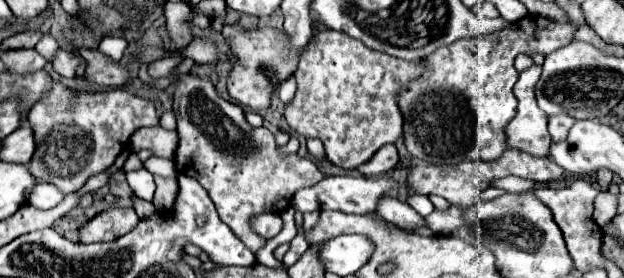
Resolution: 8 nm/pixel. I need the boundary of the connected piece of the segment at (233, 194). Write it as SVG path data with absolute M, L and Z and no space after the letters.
M181 74L175 84L173 110L177 114L179 132L175 156L177 170L185 172L185 158L191 160L191 168L195 170L199 184L209 192L219 218L247 244L249 250L257 252L265 244L265 238L251 230L251 216L261 212L281 214L291 204L297 190L321 182L323 174L307 158L279 156L273 134L265 126L249 126L241 106L223 100L211 82L199 76Z

